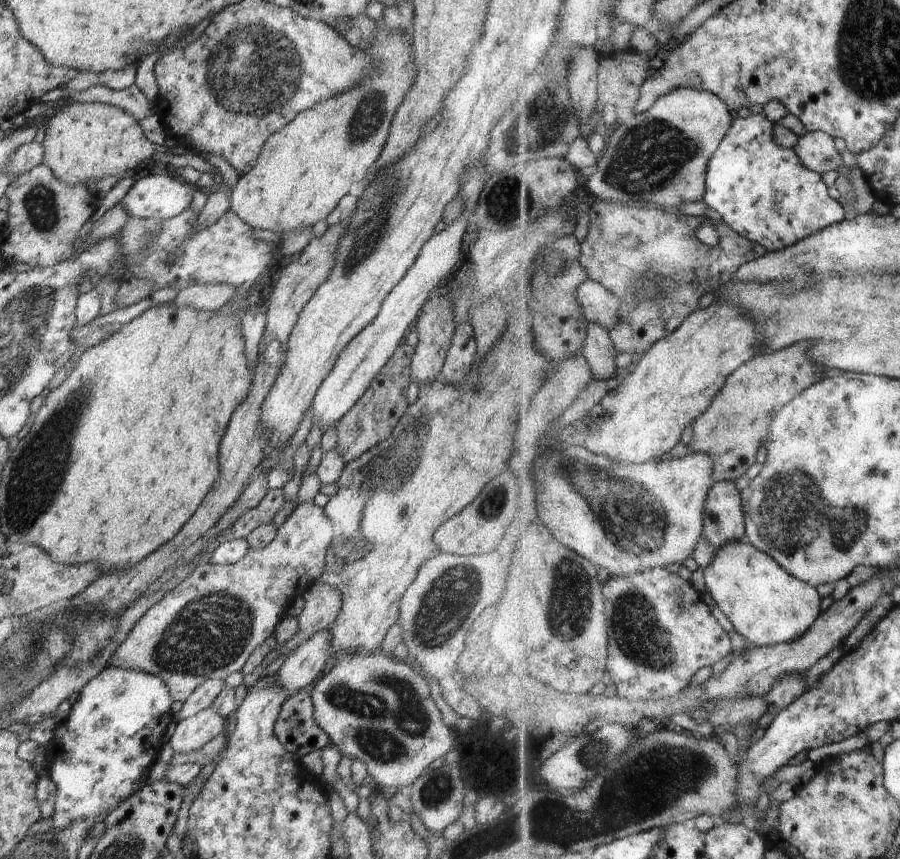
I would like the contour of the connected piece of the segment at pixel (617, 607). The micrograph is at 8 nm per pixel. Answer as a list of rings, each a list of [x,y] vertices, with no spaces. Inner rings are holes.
[[[658,566],[654,570],[646,570],[640,574],[632,574],[632,576],[613,576],[610,582],[604,586],[604,596],[607,602],[608,618],[612,618],[612,626],[610,632],[612,642],[610,642],[610,658],[608,659],[608,668],[612,678],[612,684],[616,682],[616,686],[620,688],[620,696],[628,696],[632,701],[651,701],[651,700],[666,700],[666,698],[675,697],[680,694],[692,682],[692,678],[706,666],[714,666],[716,662],[724,660],[732,654],[732,638],[726,631],[718,618],[712,614],[712,608],[702,600],[700,592],[694,588],[692,581],[684,580],[678,573],[669,572],[664,566]]]

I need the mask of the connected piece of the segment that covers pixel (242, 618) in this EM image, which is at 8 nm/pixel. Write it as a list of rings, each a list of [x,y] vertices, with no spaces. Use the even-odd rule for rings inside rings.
[[[313,501],[300,503],[277,528],[276,536],[268,546],[261,549],[249,547],[246,556],[236,564],[208,562],[194,568],[190,576],[148,608],[126,640],[110,656],[107,666],[157,676],[168,688],[170,698],[180,702],[184,702],[205,680],[226,680],[231,673],[241,670],[250,654],[274,634],[276,625],[287,615],[295,598],[303,595],[320,578],[324,572],[325,553],[334,537],[334,523],[325,510]]]

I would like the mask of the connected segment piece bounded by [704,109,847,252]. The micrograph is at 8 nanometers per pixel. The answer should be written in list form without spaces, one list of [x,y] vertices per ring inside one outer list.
[[[761,109],[736,115],[734,126],[712,159],[708,171],[705,202],[717,210],[738,234],[763,244],[770,252],[784,250],[800,240],[840,224],[847,217],[845,203],[832,198],[822,174],[810,170],[796,149],[784,148],[776,142],[776,126]]]

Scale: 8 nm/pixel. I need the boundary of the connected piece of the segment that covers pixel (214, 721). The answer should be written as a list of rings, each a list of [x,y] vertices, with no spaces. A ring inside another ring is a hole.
[[[210,707],[176,723],[169,743],[178,754],[188,754],[202,748],[226,729],[226,718]]]

